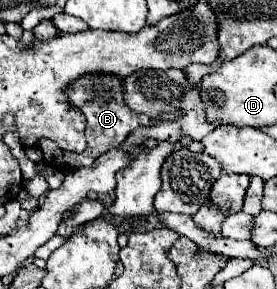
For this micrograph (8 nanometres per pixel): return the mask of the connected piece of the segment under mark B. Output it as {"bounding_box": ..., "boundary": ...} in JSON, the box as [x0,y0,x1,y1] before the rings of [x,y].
{"bounding_box":[39,72,151,172],"boundary":[[[101,72],[83,74],[67,86],[65,94],[71,100],[71,104],[77,106],[87,118],[87,148],[81,154],[71,154],[71,152],[61,150],[53,140],[41,138],[39,140],[39,150],[43,152],[43,162],[49,164],[49,166],[55,166],[55,170],[69,172],[73,168],[91,166],[101,154],[105,154],[111,148],[117,148],[127,138],[127,134],[131,130],[135,130],[139,126],[147,126],[151,122],[149,116],[137,114],[125,104],[123,78],[119,78],[115,74],[101,74]]]}

